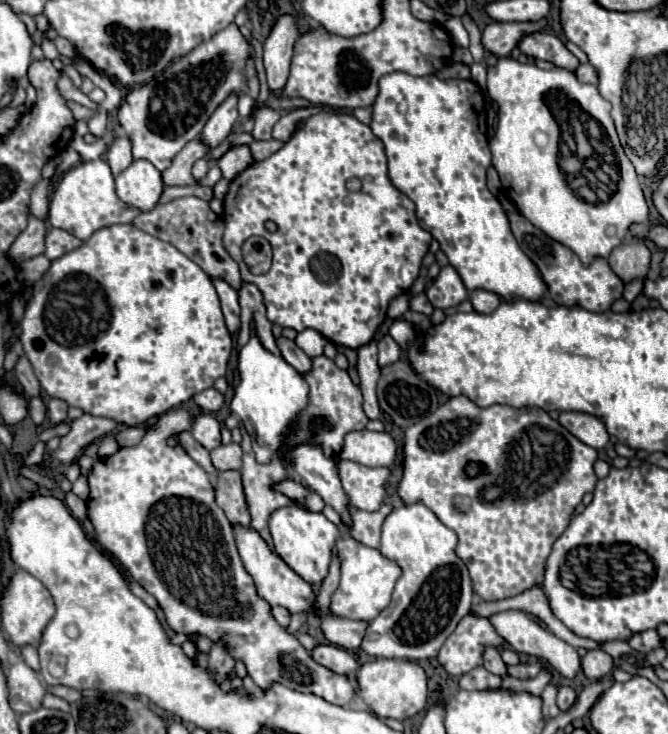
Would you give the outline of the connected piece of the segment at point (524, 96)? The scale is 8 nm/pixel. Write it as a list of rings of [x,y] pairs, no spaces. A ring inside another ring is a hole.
[[[500,58],[495,66],[487,70],[486,91],[489,98],[498,102],[498,128],[496,128],[494,140],[490,142],[490,148],[494,148],[492,166],[498,170],[500,182],[506,188],[506,194],[510,196],[510,200],[514,202],[518,212],[530,224],[534,224],[538,230],[546,232],[552,240],[558,240],[558,242],[566,244],[570,250],[574,250],[582,258],[582,264],[590,264],[590,260],[594,260],[598,256],[608,258],[612,248],[616,248],[618,244],[624,242],[626,228],[632,222],[648,220],[648,204],[644,200],[644,192],[638,182],[638,174],[636,174],[632,162],[628,160],[628,156],[624,154],[624,148],[622,148],[616,128],[614,128],[614,120],[610,116],[612,104],[600,96],[596,86],[580,82],[572,72],[562,70],[562,68],[544,70],[544,68],[538,68],[536,64],[520,64],[514,58]],[[556,118],[558,120],[590,118],[606,130],[606,134],[614,146],[618,164],[620,164],[620,180],[616,184],[618,188],[606,202],[596,202],[596,204],[586,202],[568,186],[564,174],[560,172],[560,164],[558,164],[560,128],[558,128]]]

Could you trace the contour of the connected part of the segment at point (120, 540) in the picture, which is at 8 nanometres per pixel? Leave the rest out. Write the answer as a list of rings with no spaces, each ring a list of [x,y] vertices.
[[[184,408],[170,410],[158,418],[138,446],[120,448],[120,452],[114,456],[94,464],[88,474],[90,496],[86,504],[98,544],[118,560],[132,580],[136,580],[158,600],[158,606],[164,610],[166,622],[174,632],[224,642],[230,656],[246,664],[250,678],[262,690],[268,690],[274,682],[282,682],[292,690],[316,694],[330,704],[348,706],[356,694],[354,684],[350,684],[346,676],[338,676],[314,662],[298,638],[274,620],[272,606],[256,592],[256,586],[238,556],[232,524],[222,508],[214,502],[214,488],[206,470],[196,464],[184,452],[184,448],[170,448],[166,444],[168,436],[182,430],[190,430],[190,414]]]

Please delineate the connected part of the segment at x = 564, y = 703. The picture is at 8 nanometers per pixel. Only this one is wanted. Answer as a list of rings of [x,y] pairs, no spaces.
[[[560,686],[560,692],[558,692],[558,708],[560,708],[560,712],[570,710],[574,706],[574,702],[576,702],[576,692],[572,688],[568,688],[568,686]]]

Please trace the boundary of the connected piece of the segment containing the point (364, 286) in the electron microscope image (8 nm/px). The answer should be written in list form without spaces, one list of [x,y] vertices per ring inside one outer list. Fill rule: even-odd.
[[[318,112],[318,114],[310,116],[294,132],[294,136],[284,144],[282,150],[278,150],[270,158],[258,162],[256,166],[254,164],[248,166],[242,174],[238,174],[232,180],[232,184],[228,188],[228,194],[224,198],[224,224],[226,224],[226,230],[224,230],[224,248],[230,252],[230,256],[240,266],[242,280],[252,282],[252,284],[258,284],[258,288],[262,288],[264,304],[268,308],[268,320],[274,322],[274,324],[280,324],[282,328],[286,328],[286,326],[288,328],[294,328],[296,332],[300,332],[304,328],[314,328],[326,340],[330,340],[334,344],[340,344],[340,346],[346,346],[346,348],[360,348],[360,346],[364,346],[364,344],[368,344],[372,340],[376,328],[386,318],[386,308],[388,308],[390,300],[396,298],[398,294],[408,292],[410,286],[412,286],[412,282],[418,278],[420,262],[422,262],[424,254],[428,252],[428,246],[430,246],[430,240],[432,240],[430,232],[426,232],[418,224],[418,218],[416,218],[416,212],[414,212],[414,202],[406,194],[402,194],[398,188],[394,188],[394,184],[390,182],[390,178],[388,178],[388,164],[386,164],[386,154],[384,154],[382,142],[372,134],[372,130],[366,124],[358,122],[352,114],[340,114],[340,112]],[[350,176],[360,178],[360,182],[362,182],[362,190],[360,192],[348,194],[344,190],[344,182]],[[268,220],[272,220],[278,226],[278,230],[274,234],[270,230],[266,230],[266,222]],[[250,236],[262,236],[262,238],[266,238],[272,244],[274,258],[272,258],[272,266],[270,266],[270,270],[266,274],[260,274],[260,276],[252,274],[250,268],[246,266],[246,262],[242,260],[242,244]]]

